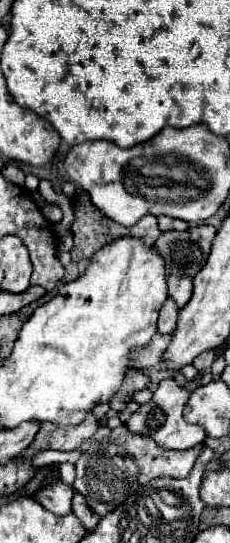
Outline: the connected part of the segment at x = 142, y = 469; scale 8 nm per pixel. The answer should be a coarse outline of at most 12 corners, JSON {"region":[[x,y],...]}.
{"region":[[122,423],[74,463],[72,489],[98,517],[132,483],[186,477],[204,443],[160,447]]}

